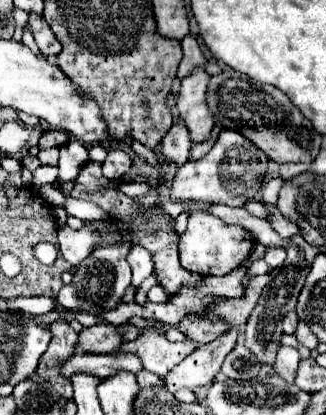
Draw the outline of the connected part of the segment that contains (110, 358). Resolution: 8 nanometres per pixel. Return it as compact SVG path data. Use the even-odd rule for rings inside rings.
M112 353L112 355L74 355L68 363L62 365L66 377L72 377L80 371L94 373L100 379L112 377L118 371L138 373L142 369L142 361L130 353Z

